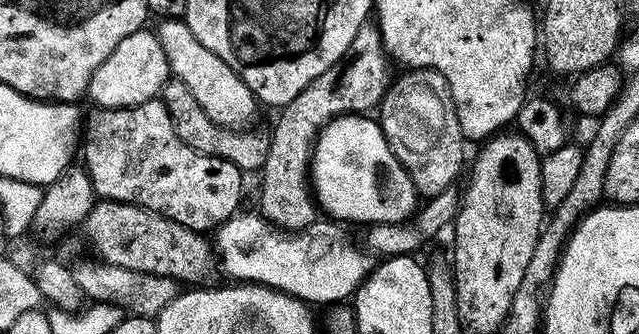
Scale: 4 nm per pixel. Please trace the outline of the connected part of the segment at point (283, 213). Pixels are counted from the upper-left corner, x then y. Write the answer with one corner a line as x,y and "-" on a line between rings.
367,23
356,31
356,39
352,39
348,51
344,51
337,63
328,67
324,75
312,79
312,83
292,99
292,103
281,106
279,113
282,114
274,125
274,133
269,134
268,159
260,170
262,194
258,197
257,206
260,216
275,229
298,233
319,220
320,209
312,192
308,168
314,142
322,128
335,117
366,115
377,110
392,80
390,68
392,65
386,56
377,24

